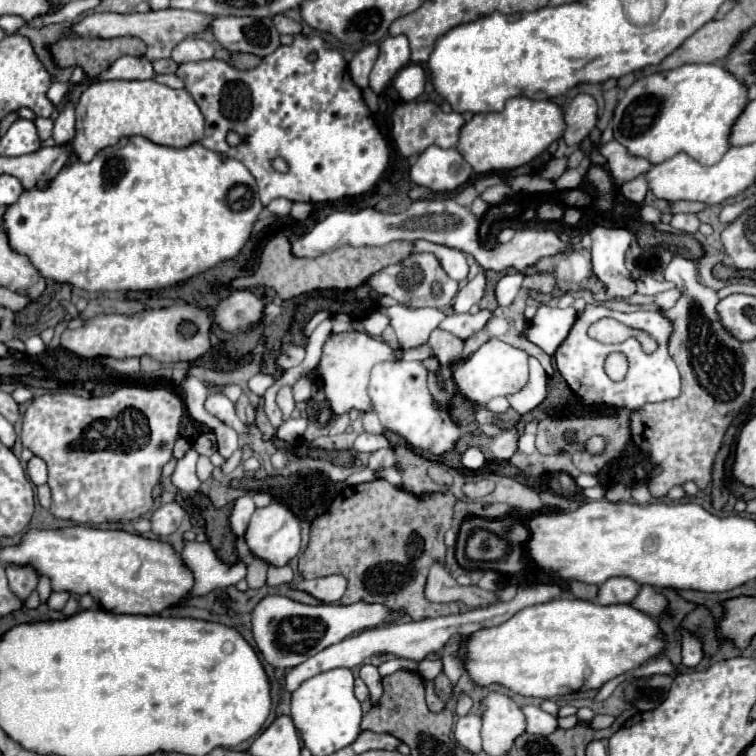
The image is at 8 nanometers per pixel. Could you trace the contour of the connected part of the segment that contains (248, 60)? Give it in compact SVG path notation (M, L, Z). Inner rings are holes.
M231 54L229 58L229 64L239 70L253 70L259 66L259 62L261 62L259 56L247 56L247 54Z

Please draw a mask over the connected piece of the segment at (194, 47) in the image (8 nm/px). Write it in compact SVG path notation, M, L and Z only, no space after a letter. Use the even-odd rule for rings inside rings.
M185 38L175 46L175 52L171 58L177 64L183 62L201 62L201 60L211 60L215 56L215 48L211 42L201 40L201 38Z

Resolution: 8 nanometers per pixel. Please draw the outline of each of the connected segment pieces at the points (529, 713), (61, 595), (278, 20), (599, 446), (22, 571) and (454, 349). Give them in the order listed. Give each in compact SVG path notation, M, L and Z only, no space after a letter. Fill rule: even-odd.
M525 706L523 708L527 718L527 732L529 734L541 734L547 736L557 730L557 718L543 712L539 706Z
M51 592L51 596L49 596L49 600L47 600L47 606L51 608L51 610L63 610L63 606L65 606L65 602L69 600L69 592Z
M279 14L279 16L275 16L273 18L273 24L275 24L275 28L281 32L281 34L299 34L301 32L301 26L297 24L297 22L293 22L293 20L289 20L287 16L283 16L283 14Z
M593 436L585 442L585 450L591 454L603 454L605 452L605 438L603 436Z
M7 564L7 578L9 578L9 588L15 592L15 596L19 596L21 600L25 600L35 588L37 588L37 572L31 566L21 566L21 564Z
M435 328L435 330L429 334L429 338L427 338L425 344L431 348L433 356L435 356L443 366L451 366L451 364L457 362L457 360L461 358L461 354L463 354L463 342L461 342L457 336L453 336L451 332L445 332L445 330L441 330L441 328Z

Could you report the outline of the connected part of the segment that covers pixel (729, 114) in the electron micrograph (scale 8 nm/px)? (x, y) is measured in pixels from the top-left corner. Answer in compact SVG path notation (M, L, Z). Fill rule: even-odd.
M685 64L635 80L617 102L611 128L613 138L627 148L627 154L645 158L651 164L685 152L699 164L711 166L727 152L727 136L747 104L747 88L719 64Z

